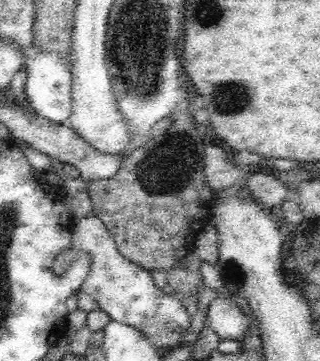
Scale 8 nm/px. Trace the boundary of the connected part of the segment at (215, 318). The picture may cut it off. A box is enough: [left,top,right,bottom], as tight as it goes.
[206,290,252,340]

